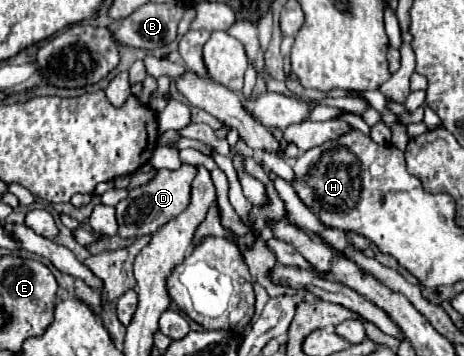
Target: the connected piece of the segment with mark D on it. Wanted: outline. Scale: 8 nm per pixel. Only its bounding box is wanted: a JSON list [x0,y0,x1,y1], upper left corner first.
[117,165,197,239]

